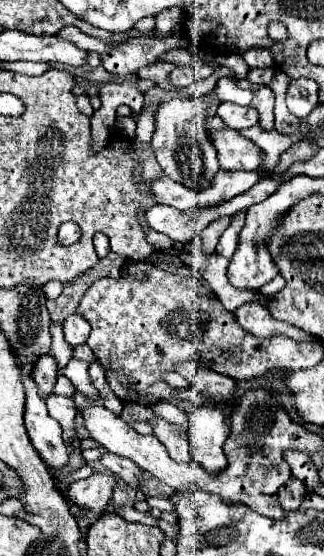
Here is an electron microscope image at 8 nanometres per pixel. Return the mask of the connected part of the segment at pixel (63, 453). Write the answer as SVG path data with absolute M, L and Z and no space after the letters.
M24 363L20 365L20 371L22 371L22 383L26 387L24 423L26 423L30 441L50 471L62 469L68 465L68 451L62 441L60 423L56 423L56 419L48 415L46 403L44 399L40 399L34 381L30 379L32 365Z

